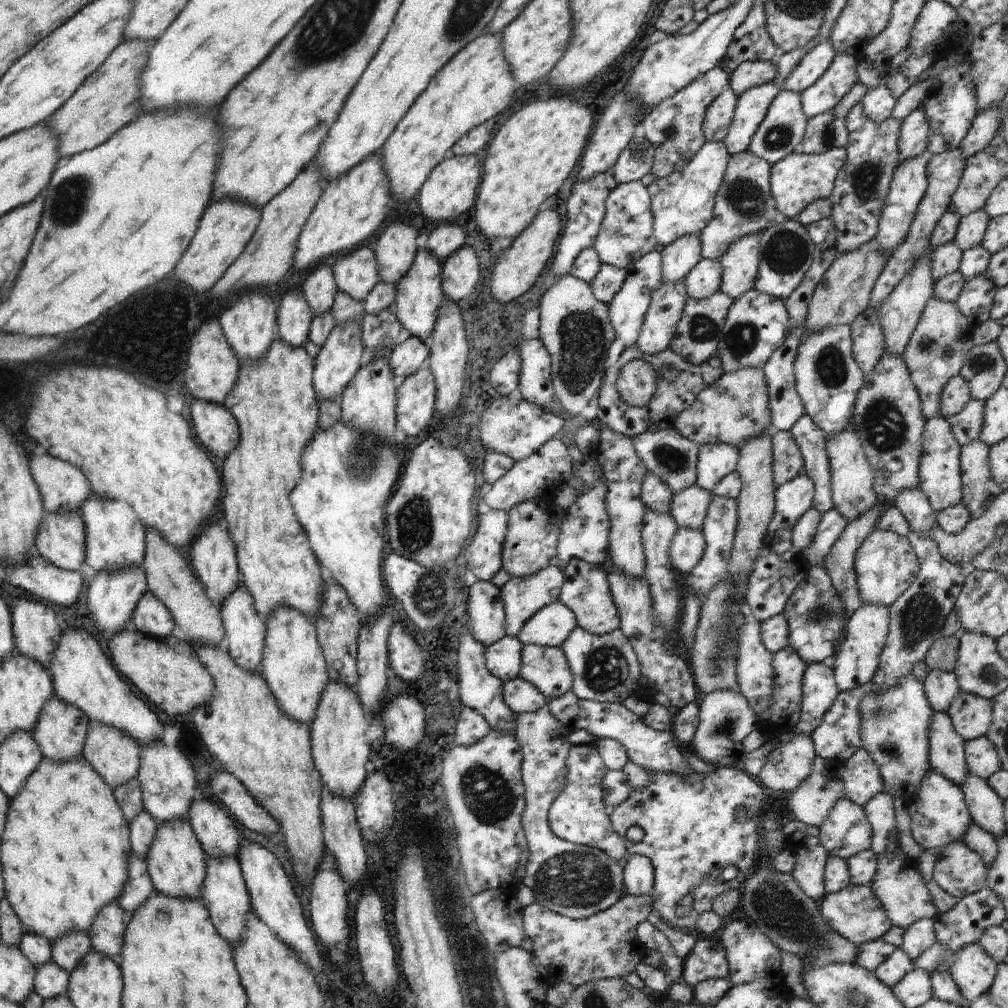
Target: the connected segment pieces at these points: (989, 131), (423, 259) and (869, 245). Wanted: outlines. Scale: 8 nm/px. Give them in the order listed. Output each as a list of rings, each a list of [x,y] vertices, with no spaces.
[[[990,106],[984,112],[977,114],[973,118],[970,130],[960,144],[962,156],[970,158],[970,156],[982,152],[982,149],[986,148],[996,136],[1000,122],[1002,120],[1000,120],[999,106]]]
[[[426,248],[416,250],[414,262],[410,264],[408,272],[395,285],[395,302],[393,305],[394,316],[406,330],[409,330],[411,336],[420,338],[422,342],[430,338],[436,318],[438,318],[438,308],[445,300],[442,282],[443,265],[436,256],[432,256]]]
[[[876,240],[866,242],[858,250],[841,253],[818,282],[808,303],[808,316],[802,342],[812,332],[820,332],[822,328],[832,328],[849,324],[869,307],[871,292],[880,272],[884,270],[889,255],[876,248]]]

